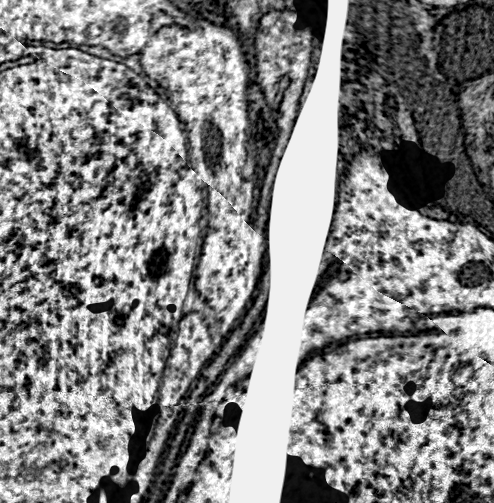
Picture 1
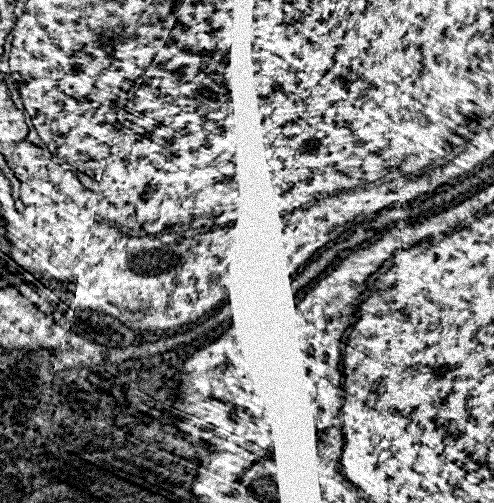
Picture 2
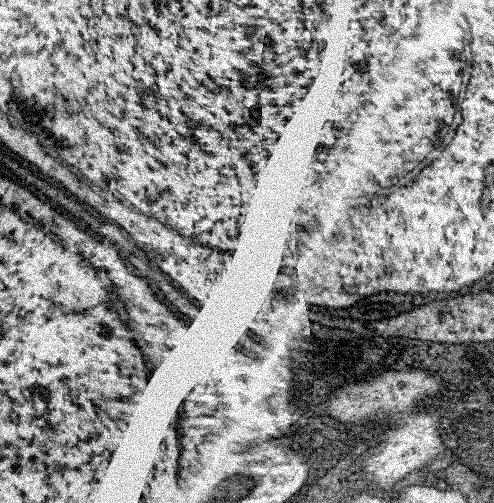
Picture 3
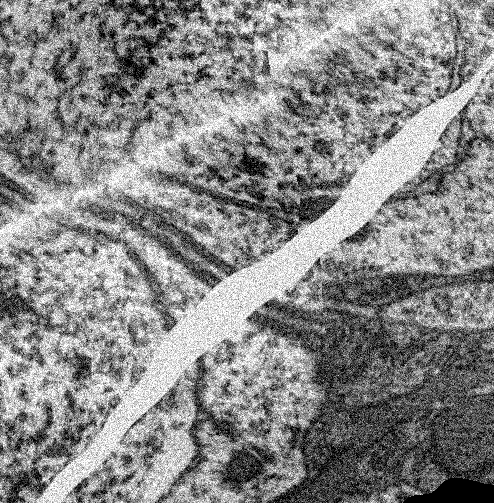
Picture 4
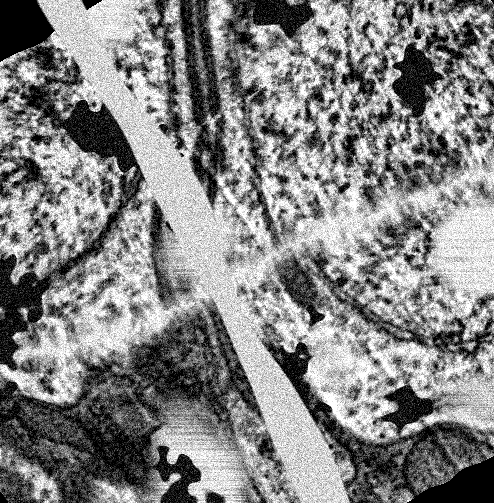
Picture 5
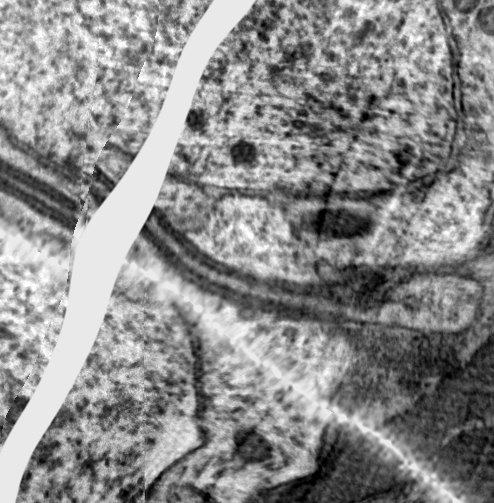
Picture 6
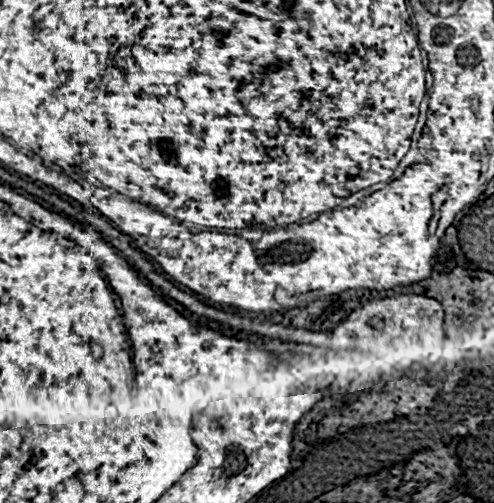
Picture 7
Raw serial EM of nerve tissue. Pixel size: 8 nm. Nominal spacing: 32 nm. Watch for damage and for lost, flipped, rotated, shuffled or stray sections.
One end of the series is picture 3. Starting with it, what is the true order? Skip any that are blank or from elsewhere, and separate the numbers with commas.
3, 5, 2, 4, 7, 6, 1

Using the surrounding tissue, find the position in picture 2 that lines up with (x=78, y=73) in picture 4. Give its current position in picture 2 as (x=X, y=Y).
(x=403, y=72)

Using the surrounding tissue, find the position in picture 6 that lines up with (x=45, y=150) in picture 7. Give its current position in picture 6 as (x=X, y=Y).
(x=43, y=143)

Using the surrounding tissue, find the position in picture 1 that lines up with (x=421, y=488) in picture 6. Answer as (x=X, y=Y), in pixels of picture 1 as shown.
(x=472, y=124)

